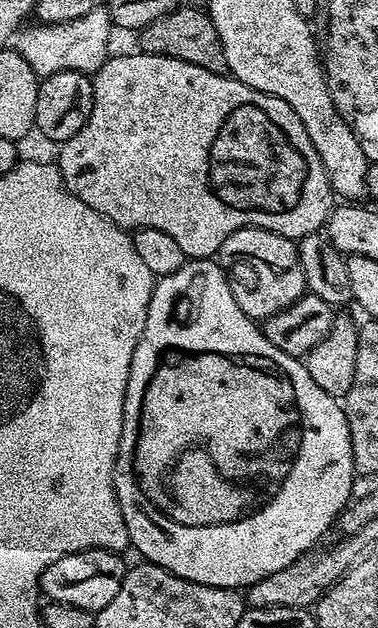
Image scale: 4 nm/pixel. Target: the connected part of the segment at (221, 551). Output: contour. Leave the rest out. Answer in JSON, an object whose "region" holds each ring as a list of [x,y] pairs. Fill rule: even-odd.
{"region":[[[196,258],[183,263],[183,267],[169,276],[158,279],[149,300],[149,312],[141,340],[133,352],[133,364],[129,364],[129,384],[125,388],[125,412],[121,424],[121,444],[115,461],[115,495],[125,516],[125,528],[131,537],[130,545],[146,561],[165,568],[185,580],[193,580],[202,586],[226,586],[250,588],[254,582],[273,572],[281,572],[293,564],[302,554],[316,545],[315,542],[327,529],[336,525],[338,516],[352,501],[351,489],[357,471],[353,464],[353,448],[349,440],[349,424],[340,399],[329,396],[317,388],[313,376],[300,359],[273,348],[263,335],[256,319],[250,318],[237,304],[229,288],[227,278],[218,261]]]}

